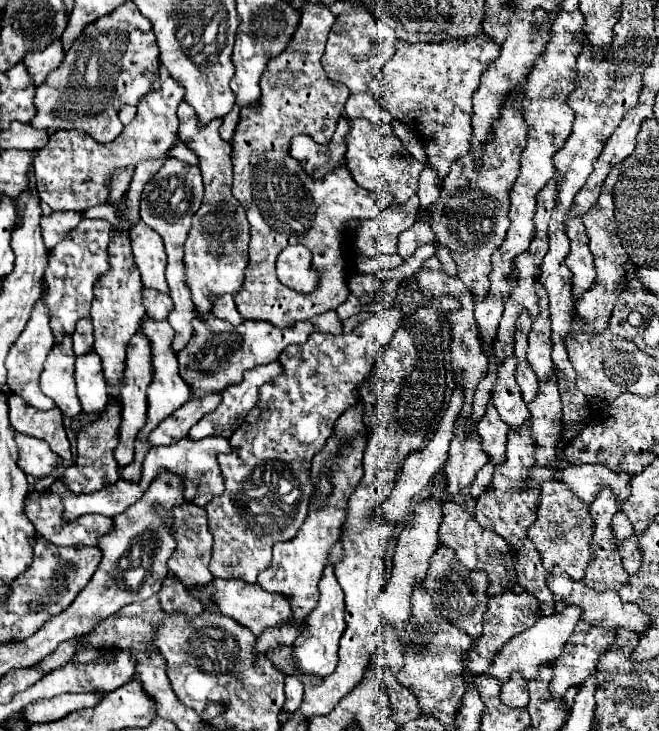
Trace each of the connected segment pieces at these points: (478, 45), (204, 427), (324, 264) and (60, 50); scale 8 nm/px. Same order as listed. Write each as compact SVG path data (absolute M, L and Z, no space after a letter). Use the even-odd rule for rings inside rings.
M478 31L476 35L468 37L452 37L440 43L408 43L408 41L398 41L396 43L396 53L392 59L386 63L384 71L368 85L368 93L372 95L374 101L378 101L384 109L390 111L393 119L404 123L406 127L412 129L417 136L428 139L428 143L434 143L432 149L426 147L428 163L438 171L438 177L442 179L448 175L450 165L458 159L464 157L470 151L470 139L472 139L472 93L480 85L480 75L488 65L500 55L500 43L492 41L486 37L484 31Z
M272 361L272 363L268 363L268 365L260 365L260 367L256 367L256 369L248 371L248 373L244 373L242 383L230 385L230 387L222 393L222 403L218 405L218 409L212 411L212 413L208 413L206 417L202 417L200 423L196 423L196 425L190 429L190 437L192 437L192 439L202 439L202 437L210 437L210 435L230 437L230 435L238 429L240 421L248 415L248 411L256 407L258 397L260 397L260 387L262 387L264 383L272 381L274 377L282 375L282 373L284 373L284 367L282 367L280 361Z
M306 3L302 7L302 19L288 49L268 63L268 69L260 79L262 95L258 105L242 107L240 123L232 137L232 193L246 207L252 233L244 289L234 297L244 319L264 319L288 327L344 303L350 293L344 283L346 243L342 227L350 219L378 217L380 211L392 203L386 193L360 189L346 165L326 173L324 179L314 179L302 169L300 161L288 153L290 139L298 133L312 135L320 145L328 143L344 115L344 103L350 91L340 83L328 81L320 65L334 23L336 17L322 3ZM288 245L308 247L312 251L314 267L324 275L316 293L308 297L280 285L276 277L276 257Z
M56 39L52 45L48 45L42 51L26 53L24 63L28 65L28 71L32 73L36 85L42 85L46 77L60 67L62 59L64 59L64 47L62 47L62 41Z

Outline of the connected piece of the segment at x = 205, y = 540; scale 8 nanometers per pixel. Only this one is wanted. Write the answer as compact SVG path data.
M182 505L176 507L174 511L174 529L172 529L172 537L176 539L176 549L172 553L172 559L168 561L168 569L182 581L182 585L190 591L198 589L198 587L206 587L208 583L214 581L214 575L208 569L210 557L212 557L212 535L208 531L208 521L206 521L206 513L202 507L196 505Z

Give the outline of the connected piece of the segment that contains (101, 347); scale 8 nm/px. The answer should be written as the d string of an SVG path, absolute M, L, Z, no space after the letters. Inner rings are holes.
M112 233L112 241L108 249L112 257L112 269L104 277L100 277L100 281L96 283L90 317L94 323L94 351L102 357L104 377L106 381L120 381L120 369L124 369L124 349L130 337L140 329L140 319L146 315L146 309L142 303L144 285L132 257L128 235Z

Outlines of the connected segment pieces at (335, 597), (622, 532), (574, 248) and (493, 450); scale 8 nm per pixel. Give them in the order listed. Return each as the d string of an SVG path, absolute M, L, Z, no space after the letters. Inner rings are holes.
M338 541L330 549L328 563L324 567L324 575L322 575L322 579L318 583L318 589L320 589L318 607L306 617L308 631L300 633L298 639L294 641L296 667L302 673L308 673L308 675L326 677L326 675L330 675L336 669L336 663L338 663L338 641L340 641L340 637L342 637L342 633L346 629L346 621L344 621L344 593L342 593L342 589L338 585L334 569L342 561L342 557L344 557L344 547L342 547L342 541Z
M620 511L612 517L612 533L614 533L614 537L616 537L618 541L622 541L622 539L626 539L626 537L632 535L632 523L630 523L628 517L624 517L624 513L620 513Z
M582 215L566 219L566 235L570 239L570 253L566 257L566 267L572 271L572 293L576 299L580 299L582 293L588 287L592 287L596 279L594 257L588 247Z
M490 401L484 417L478 423L478 435L482 437L482 445L484 445L486 455L494 463L504 461L504 453L506 453L506 433L508 433L508 425L500 419L500 415L496 413L494 403Z

